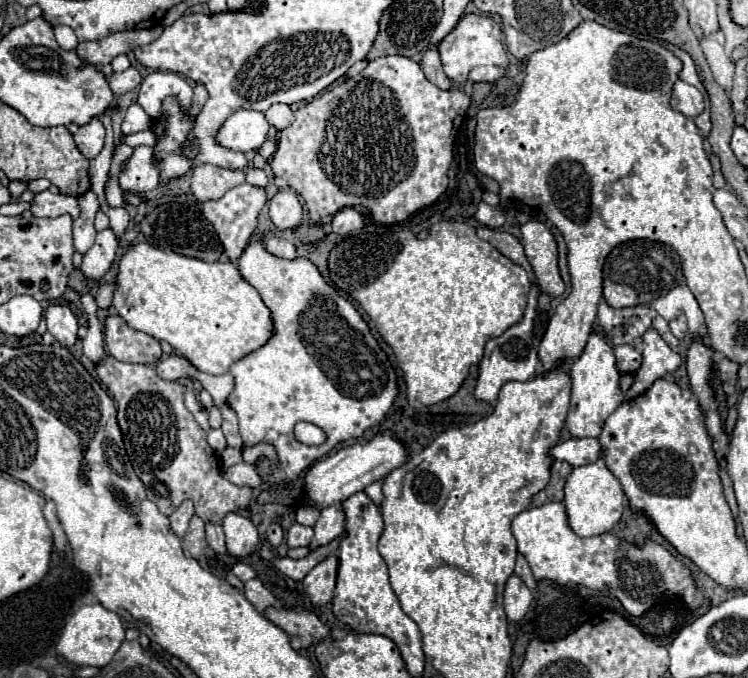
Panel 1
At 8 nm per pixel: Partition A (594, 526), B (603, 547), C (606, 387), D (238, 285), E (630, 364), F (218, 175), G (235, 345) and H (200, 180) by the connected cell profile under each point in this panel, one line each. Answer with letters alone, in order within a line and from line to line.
A
B
C
D G
E
F H

